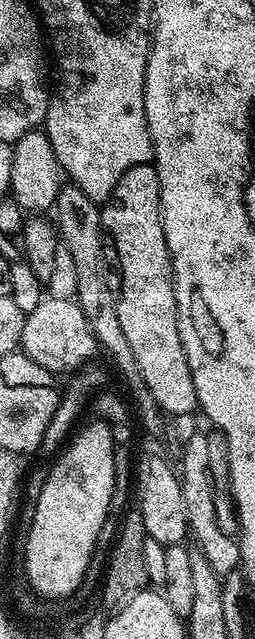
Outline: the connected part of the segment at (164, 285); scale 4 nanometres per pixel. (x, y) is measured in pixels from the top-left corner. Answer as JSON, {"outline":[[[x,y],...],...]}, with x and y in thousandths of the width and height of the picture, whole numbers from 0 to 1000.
{"outline":[[[600,255],[518,260],[518,266],[498,266],[486,279],[455,285],[455,297],[439,297],[412,319],[396,321],[392,330],[400,355],[427,380],[431,376],[447,380],[447,394],[463,399],[463,426],[478,430],[478,451],[471,444],[455,457],[471,512],[486,515],[486,529],[502,529],[502,541],[518,541],[518,554],[533,554],[533,573],[549,579],[557,595],[580,604],[596,623],[612,623],[624,640],[647,649],[655,645],[655,653],[749,649],[776,638],[776,624],[769,604],[753,598],[753,579],[737,579],[706,529],[698,480],[682,459],[682,418],[667,408],[659,379],[643,372],[627,279]]]}

